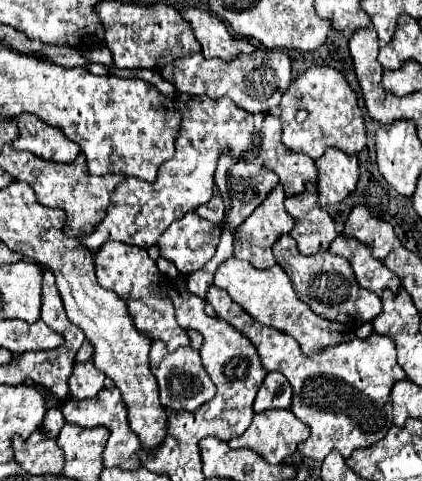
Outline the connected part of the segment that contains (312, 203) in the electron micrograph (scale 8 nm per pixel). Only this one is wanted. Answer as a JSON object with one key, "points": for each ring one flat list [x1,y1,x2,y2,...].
{"points":[[308,183,304,193,286,197,284,201,288,215,294,219,294,229,290,231,290,237,294,237,302,255,312,255,320,249,328,249,330,241,338,235,334,219,322,207,318,207,316,199,316,185]]}

